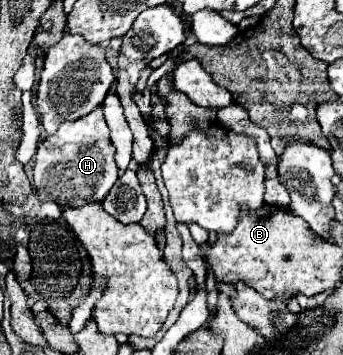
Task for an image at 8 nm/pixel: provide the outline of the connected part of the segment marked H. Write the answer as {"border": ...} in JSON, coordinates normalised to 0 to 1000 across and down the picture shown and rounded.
{"border":[[[292,301],[227,341],[181,346],[157,380],[117,403],[105,431],[99,527],[117,544],[117,561],[157,566],[181,583],[233,583],[297,566],[344,504],[332,431],[338,420],[321,397],[315,352]]]}

